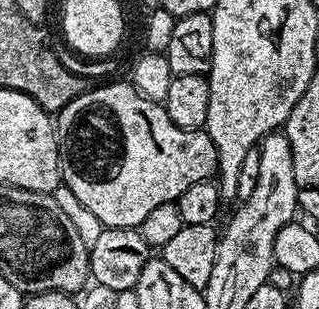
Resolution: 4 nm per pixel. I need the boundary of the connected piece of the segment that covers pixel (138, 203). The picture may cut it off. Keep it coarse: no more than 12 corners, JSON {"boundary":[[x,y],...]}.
{"boundary":[[132,82],[56,116],[61,182],[102,228],[140,228],[216,176]]}

